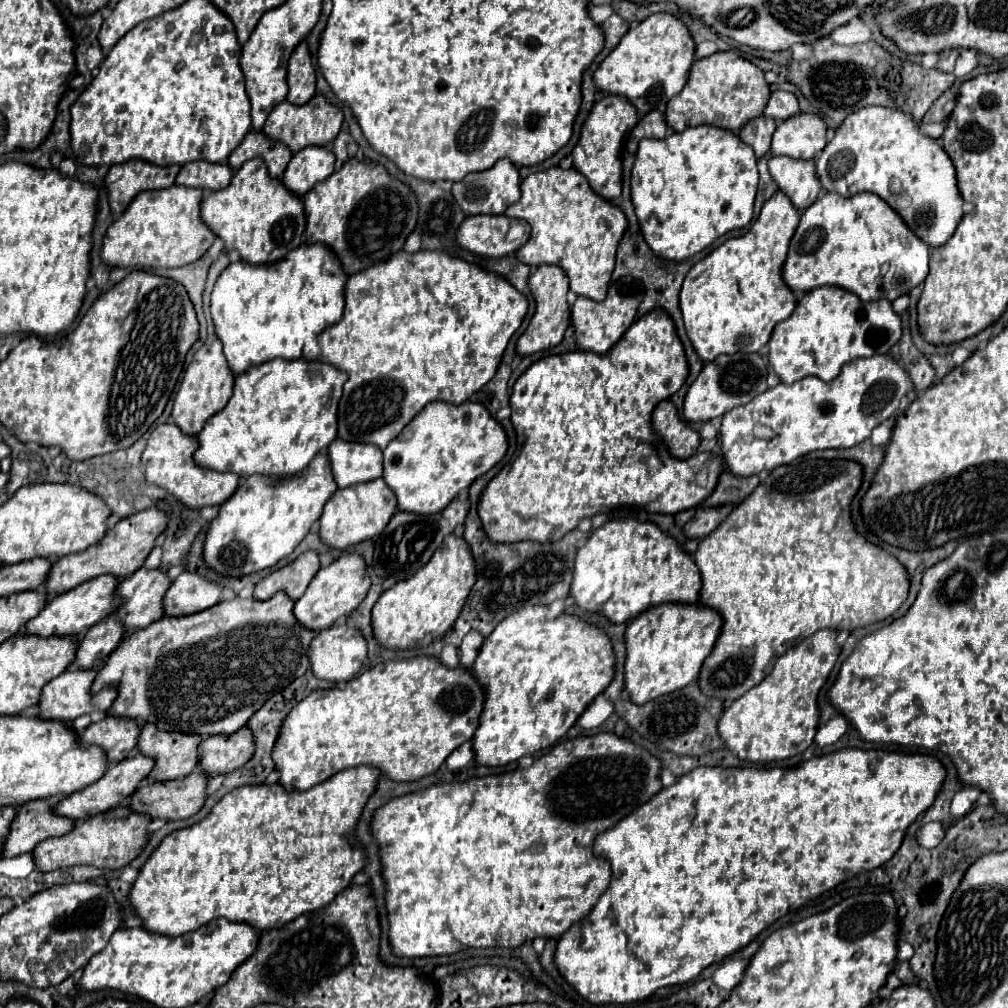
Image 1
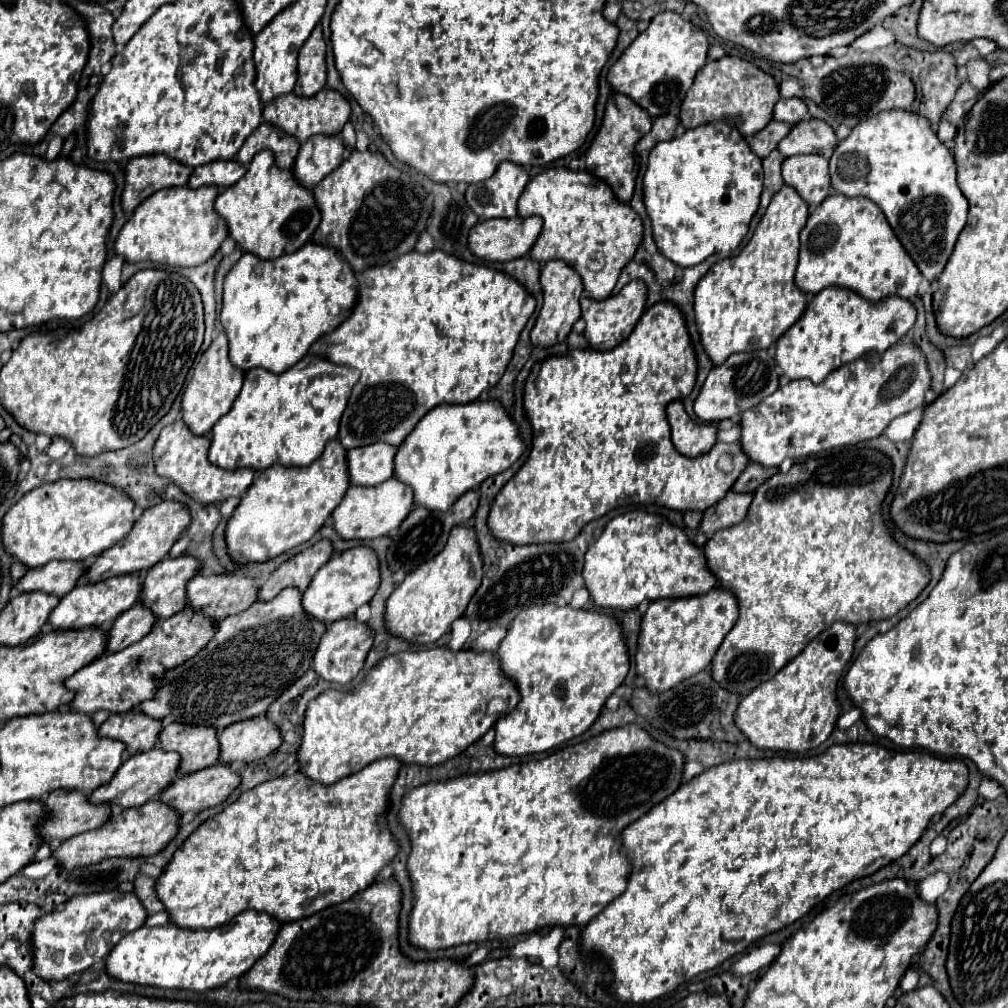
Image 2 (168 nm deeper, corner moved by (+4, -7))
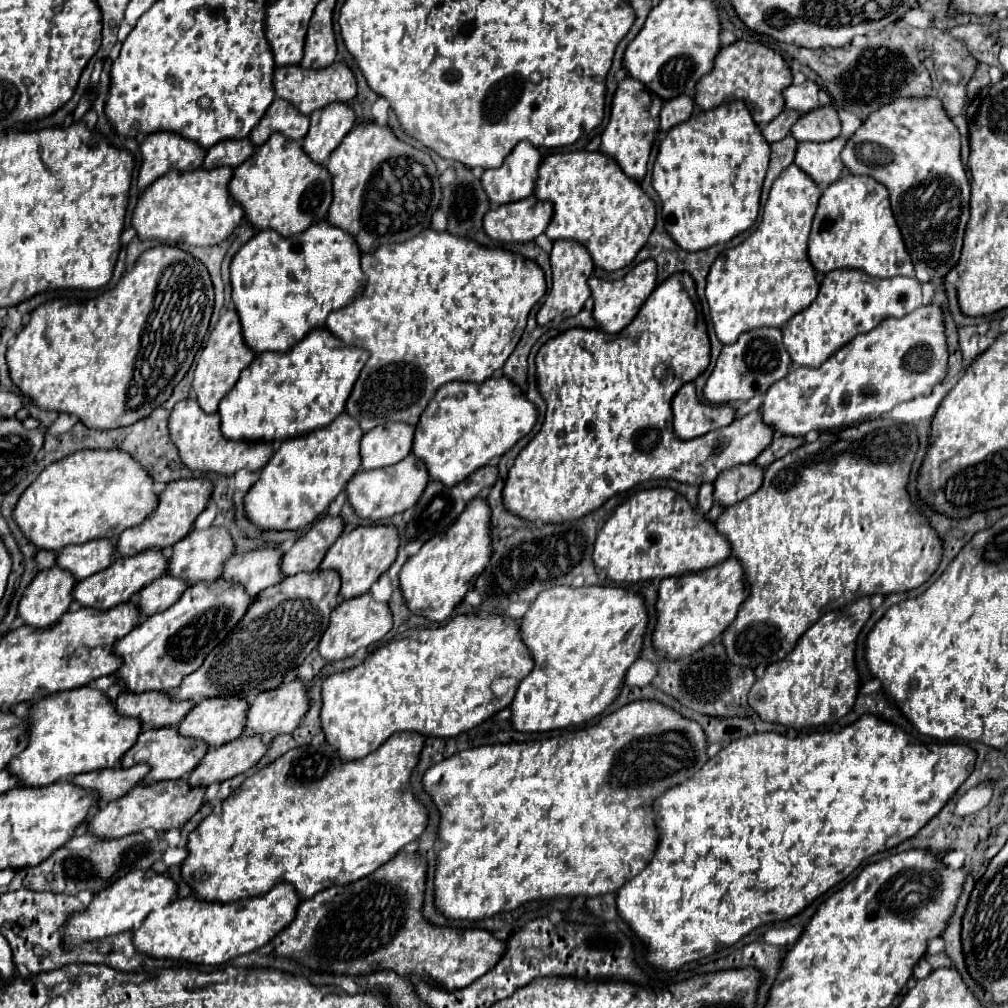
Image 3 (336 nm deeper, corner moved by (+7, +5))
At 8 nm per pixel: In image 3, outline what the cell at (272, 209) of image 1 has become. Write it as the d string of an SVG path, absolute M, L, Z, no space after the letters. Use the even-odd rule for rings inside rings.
M274 133L248 161L234 169L230 195L244 207L244 213L254 227L270 227L282 237L290 237L328 217L328 207L332 203L332 175L328 175L326 167L314 163L300 143Z

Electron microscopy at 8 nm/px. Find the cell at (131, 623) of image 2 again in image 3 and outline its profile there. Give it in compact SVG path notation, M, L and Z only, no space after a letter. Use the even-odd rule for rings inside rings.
M162 575L154 583L146 585L144 591L140 591L138 607L144 617L150 617L154 613L160 613L168 609L168 605L176 603L180 595L188 589L190 583L184 583L182 579L172 579L172 575Z

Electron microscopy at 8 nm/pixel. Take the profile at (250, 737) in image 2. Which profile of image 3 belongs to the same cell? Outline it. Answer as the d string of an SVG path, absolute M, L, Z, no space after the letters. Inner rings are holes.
M302 679L282 683L272 691L260 693L250 709L244 735L288 733L300 725L310 707L308 687Z

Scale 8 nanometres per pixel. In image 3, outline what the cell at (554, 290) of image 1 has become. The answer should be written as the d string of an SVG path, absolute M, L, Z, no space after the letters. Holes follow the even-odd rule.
M564 239L564 241L554 243L554 247L550 251L550 265L552 265L552 271L554 271L552 273L552 291L546 297L544 305L540 307L540 311L536 315L540 325L546 325L548 321L552 321L558 315L572 317L572 315L580 313L586 299L590 297L588 279L594 271L594 263L592 263L592 257L574 239Z

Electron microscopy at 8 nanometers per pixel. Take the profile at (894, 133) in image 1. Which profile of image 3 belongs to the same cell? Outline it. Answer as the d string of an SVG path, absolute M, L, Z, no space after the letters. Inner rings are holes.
M938 97L920 99L896 99L878 111L874 111L864 125L850 137L842 151L844 165L856 175L870 175L878 183L886 185L890 191L890 203L898 227L902 231L906 249L912 257L916 279L920 283L936 281L940 283L960 261L962 239L966 223L970 219L970 181L966 177L962 157L960 157L960 133Z

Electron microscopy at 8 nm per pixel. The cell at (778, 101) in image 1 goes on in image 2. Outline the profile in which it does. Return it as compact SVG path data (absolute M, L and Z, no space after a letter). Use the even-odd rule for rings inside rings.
M781 97L775 103L775 109L773 109L773 119L775 121L785 121L785 123L795 125L805 117L807 117L807 107L799 97L791 97L791 99Z

